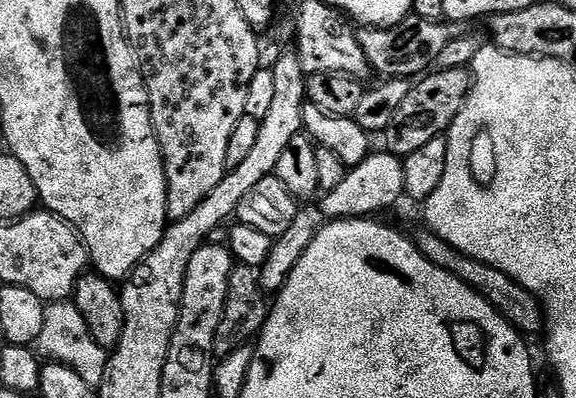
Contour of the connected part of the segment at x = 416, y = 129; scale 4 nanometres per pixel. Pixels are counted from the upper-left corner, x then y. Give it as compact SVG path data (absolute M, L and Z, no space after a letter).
M463 67L446 71L437 69L418 78L410 86L406 100L399 105L391 125L383 133L386 151L397 158L404 159L415 149L427 145L427 141L431 141L436 135L445 135L455 121L455 117L459 117L459 109L463 109L465 98L469 96L470 86L470 72Z

